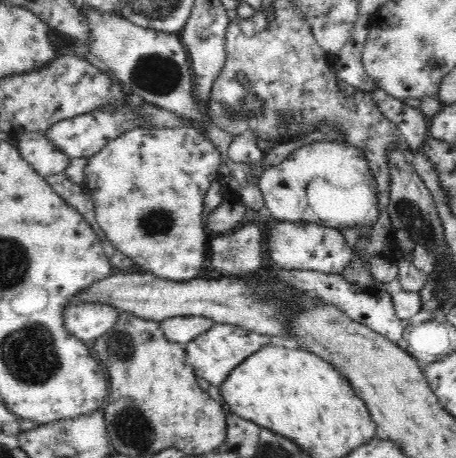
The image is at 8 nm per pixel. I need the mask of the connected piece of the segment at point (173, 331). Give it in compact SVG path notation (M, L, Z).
M174 316L159 321L165 337L183 346L211 330L215 324L215 321L205 316Z

